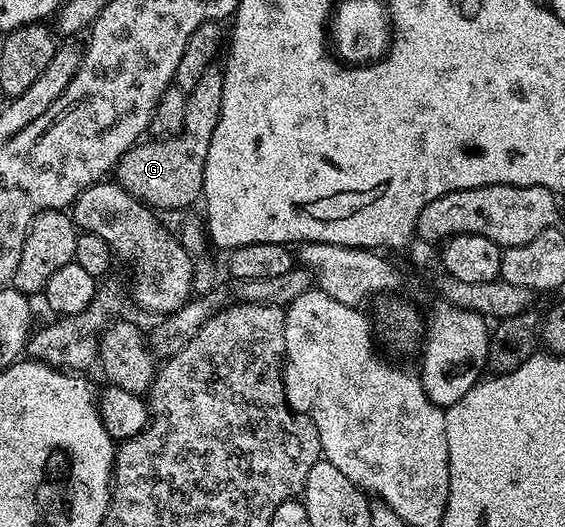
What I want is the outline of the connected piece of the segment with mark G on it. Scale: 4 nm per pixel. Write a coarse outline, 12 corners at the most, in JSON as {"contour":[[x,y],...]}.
{"contour":[[213,66],[187,93],[177,136],[137,143],[115,183],[153,210],[201,199],[222,114]]}

